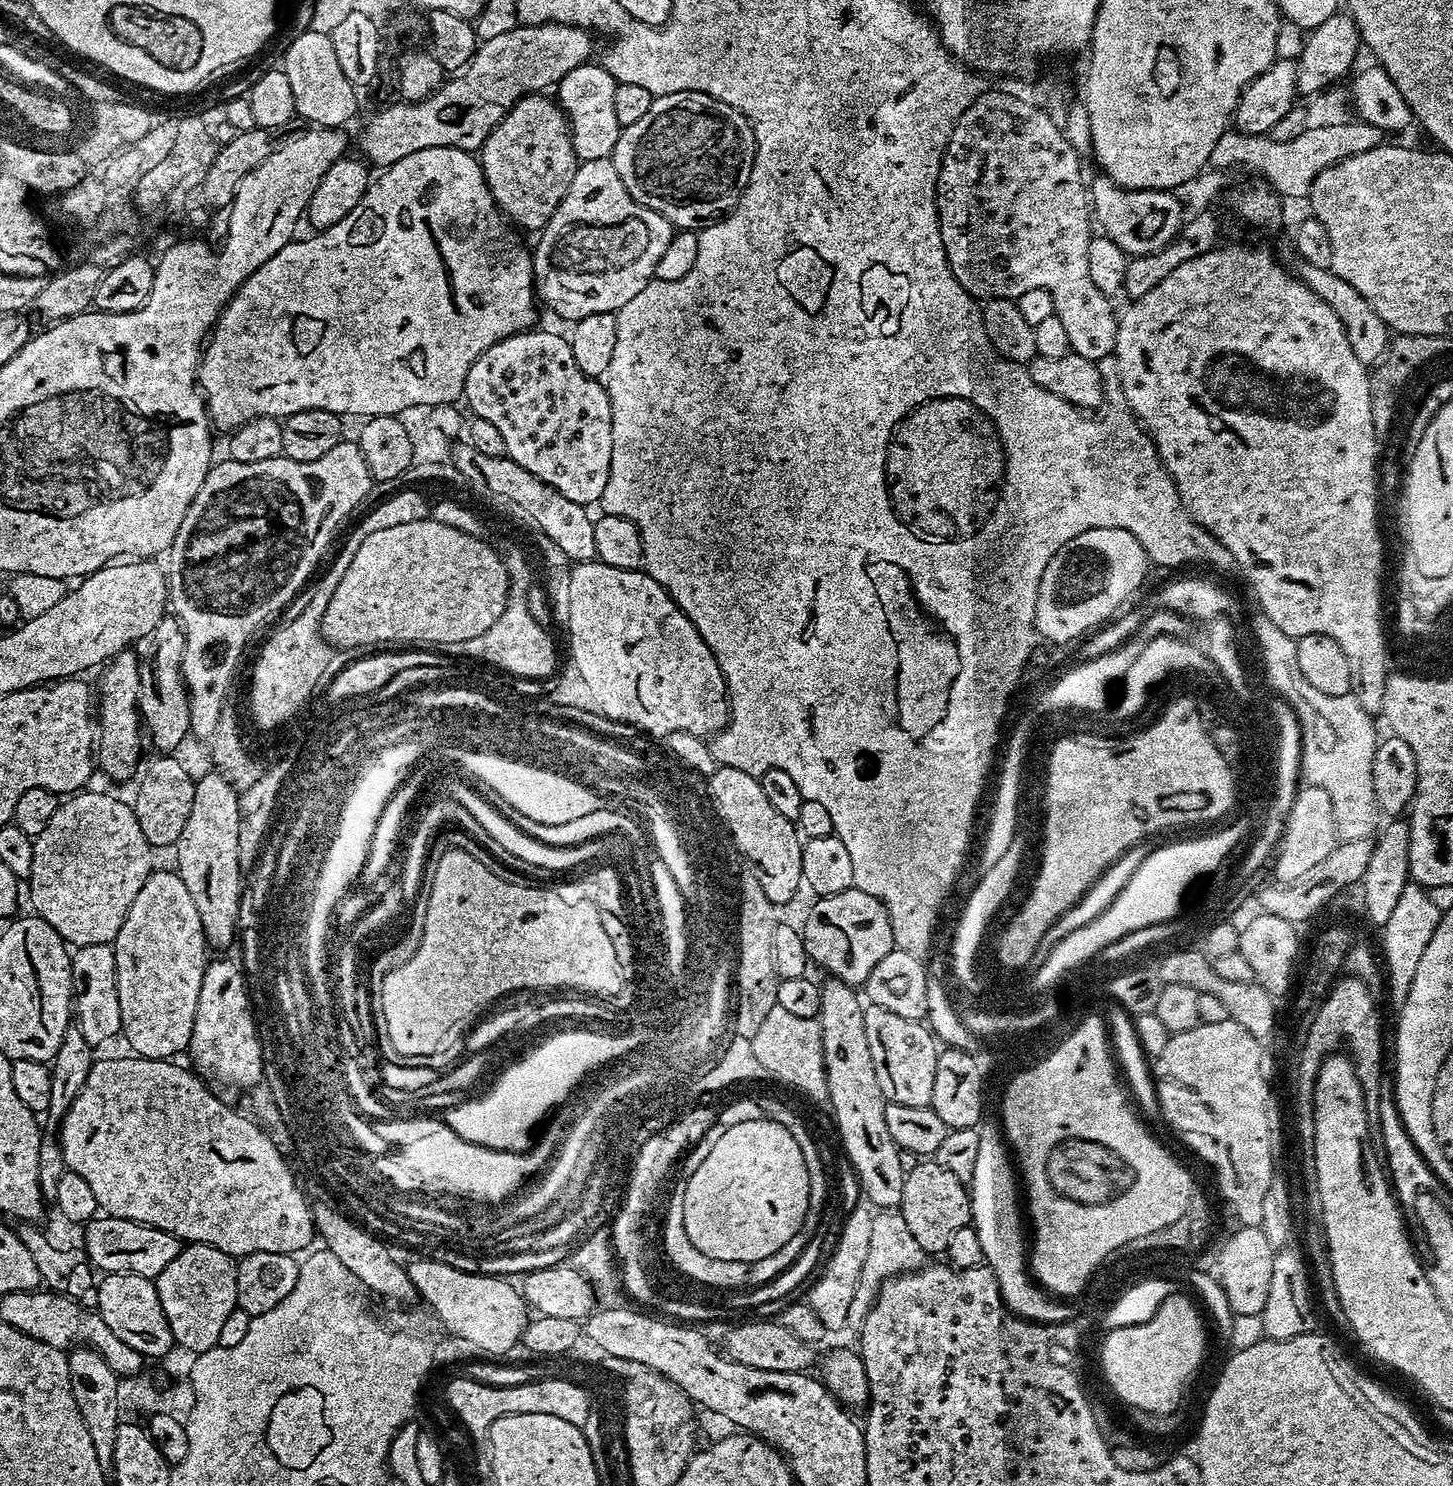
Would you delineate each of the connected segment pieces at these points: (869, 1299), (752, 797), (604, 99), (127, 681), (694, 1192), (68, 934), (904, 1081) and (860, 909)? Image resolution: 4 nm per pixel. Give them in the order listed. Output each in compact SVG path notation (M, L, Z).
M898 1210L877 1211L870 1226L870 1250L866 1253L866 1263L862 1266L862 1274L858 1274L858 1286L854 1290L853 1300L850 1301L847 1327L852 1330L860 1329L885 1280L902 1272L910 1272L914 1268L922 1268L925 1263L926 1253L922 1246L918 1246L918 1242L914 1242L906 1226L906 1218L902 1218Z
M718 766L713 773L706 776L708 798L714 798L720 815L728 820L728 825L736 833L736 840L749 853L749 862L757 872L761 890L777 906L788 904L802 888L802 847L801 837L793 821L782 818L774 806L762 794L762 786L757 777L746 774L744 770L734 770Z
M589 62L570 70L570 74L563 76L560 83L555 85L555 99L568 120L568 130L572 134L577 161L606 160L611 157L622 131L622 125L614 114L616 86L616 79L598 62Z
M125 650L113 656L103 669L100 692L104 695L104 717L98 720L98 764L108 776L128 776L140 760L142 701L140 702L140 664L135 651Z
M763 1118L726 1128L721 1140L714 1145L714 1150L710 1150L710 1155L703 1160L702 1166L691 1172L687 1179L688 1185L682 1188L683 1224L693 1249L704 1256L752 1263L786 1246L786 1242L802 1226L810 1190L806 1162L791 1131L777 1122Z
M81 791L61 803L60 809L50 818L50 826L34 840L32 863L32 904L39 916L69 945L81 948L91 944L112 944L118 930L122 930L126 914L142 886L152 875L154 865L144 860L154 852L144 837L136 817L136 809L124 800L111 800L96 792Z
M868 1004L864 1009L864 1025L866 1026L866 1043L870 1046L870 1062L874 1062L874 1074L878 1078L878 1086L882 1086L885 1101L902 1106L929 1107L934 1094L934 1070L938 1066L938 1041L932 1035L927 1023L910 1018L901 1018L890 1010L882 1010L882 1006Z
M855 886L838 894L819 897L815 902L817 904L809 910L808 917L802 923L802 935L809 961L815 967L817 964L818 967L825 968L829 977L841 980L844 984L863 986L870 976L870 970L874 970L874 966L878 966L878 962L882 962L882 958L886 958L886 954L890 954L894 947L890 916L884 903L874 898L874 894L866 894Z

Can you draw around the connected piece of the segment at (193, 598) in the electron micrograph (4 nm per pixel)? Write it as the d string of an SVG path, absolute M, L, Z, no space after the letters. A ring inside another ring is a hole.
M348 438L341 439L330 454L322 454L314 462L298 462L293 465L292 459L286 455L278 455L266 458L262 461L238 462L231 458L224 458L224 461L213 463L209 468L198 494L194 494L194 502L190 502L190 510L186 510L186 518L182 518L182 526L178 526L178 534L174 538L172 547L167 553L166 575L168 578L168 594L170 597L170 608L178 617L185 634L185 658L183 662L183 681L188 689L188 705L190 710L191 731L199 737L212 738L217 732L219 716L222 714L222 706L230 700L232 695L232 683L236 680L236 667L244 656L244 647L248 639L263 626L267 620L272 620L296 595L300 587L313 579L312 571L320 564L336 527L363 502L368 496L368 491L374 487L374 481L370 470L366 466L366 458L362 454L359 443L348 441Z

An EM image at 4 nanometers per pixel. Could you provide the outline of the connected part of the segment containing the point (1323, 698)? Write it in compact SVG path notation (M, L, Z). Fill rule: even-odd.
M1253 612L1252 636L1260 651L1264 676L1277 692L1276 696L1291 706L1300 725L1299 775L1303 783L1318 786L1318 790L1326 790L1326 794L1330 794L1337 837L1371 837L1382 824L1382 813L1374 798L1372 781L1372 763L1378 743L1376 728L1372 725L1373 717L1362 710L1350 694L1322 694L1322 690L1310 686L1310 682L1306 682L1306 674L1302 674L1298 666L1297 637L1282 634L1265 612Z

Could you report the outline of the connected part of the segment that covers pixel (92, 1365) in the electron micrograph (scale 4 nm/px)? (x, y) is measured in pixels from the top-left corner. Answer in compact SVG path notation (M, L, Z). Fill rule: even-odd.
M93 1348L71 1349L67 1353L68 1373L70 1374L70 1390L74 1394L74 1402L78 1402L78 1414L82 1414L82 1422L86 1422L86 1430L90 1430L90 1442L94 1442L96 1463L105 1470L111 1469L114 1458L114 1438L118 1438L117 1389L120 1377L110 1370L110 1362L102 1358Z

